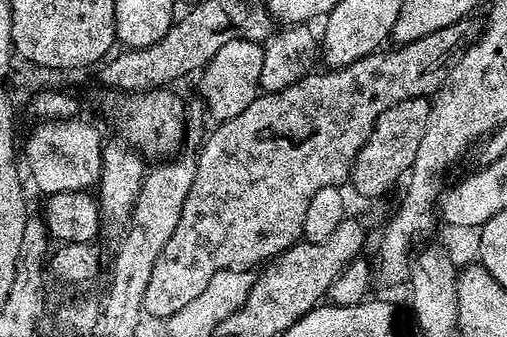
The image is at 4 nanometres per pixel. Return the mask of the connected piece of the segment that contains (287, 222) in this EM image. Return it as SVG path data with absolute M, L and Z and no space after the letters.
M464 19L453 23L449 27L441 27L441 31L433 31L421 39L410 41L408 45L399 45L395 47L392 53L376 51L370 53L367 57L357 59L353 63L341 65L327 71L331 73L312 71L306 77L301 78L291 86L287 86L279 93L264 92L262 95L255 97L253 103L249 103L249 107L245 107L245 111L241 111L241 115L237 115L228 121L218 122L214 126L216 129L208 135L207 142L204 143L203 150L200 151L199 157L197 156L195 161L193 187L189 187L189 196L185 199L185 207L181 207L181 219L177 219L177 231L173 231L173 235L169 235L169 243L165 243L165 251L161 251L161 255L149 275L149 287L145 287L145 311L149 315L157 316L160 319L174 318L193 299L196 299L197 295L201 295L215 272L254 270L254 265L260 264L259 266L262 266L264 263L278 257L279 254L284 253L290 245L296 244L302 238L305 210L309 207L313 195L317 195L317 191L321 191L323 187L342 186L350 178L351 168L357 159L357 151L361 151L361 147L365 147L365 143L369 139L369 135L380 115L385 111L389 111L389 107L393 107L405 99L413 99L414 97L430 98L435 94L445 83L445 79L449 79L449 71L453 71L453 67L457 67L457 59L461 59L465 55L465 51L475 43L480 32L480 22L475 22L475 19Z

